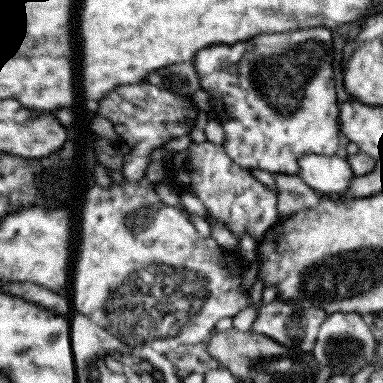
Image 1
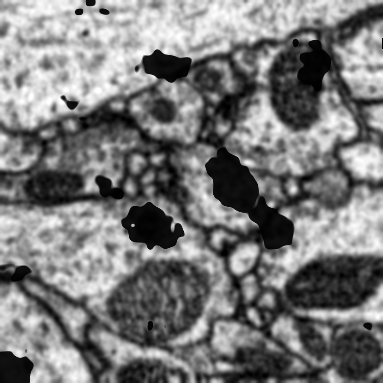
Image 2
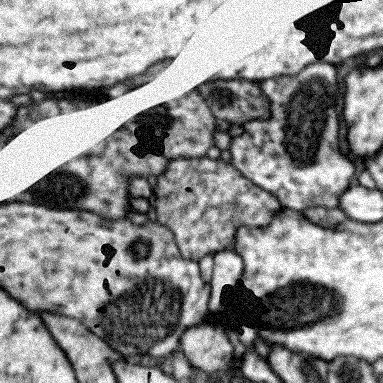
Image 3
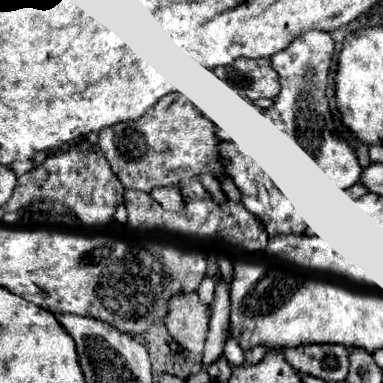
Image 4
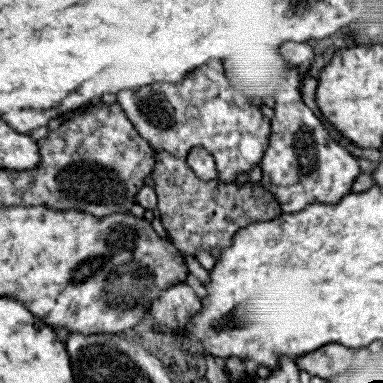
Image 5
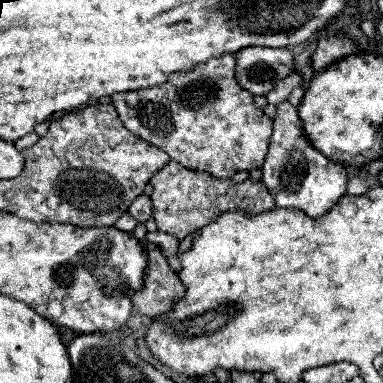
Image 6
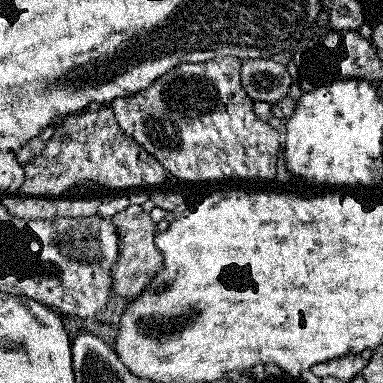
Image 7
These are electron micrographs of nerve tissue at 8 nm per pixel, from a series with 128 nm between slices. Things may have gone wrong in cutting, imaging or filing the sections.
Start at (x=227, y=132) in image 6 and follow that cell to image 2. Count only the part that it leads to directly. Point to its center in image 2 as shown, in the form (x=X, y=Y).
(x=174, y=112)

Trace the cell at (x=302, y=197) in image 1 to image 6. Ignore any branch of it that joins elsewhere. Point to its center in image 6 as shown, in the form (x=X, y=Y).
(x=356, y=186)

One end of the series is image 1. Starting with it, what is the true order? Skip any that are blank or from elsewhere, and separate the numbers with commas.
1, 2, 3, 4, 5, 6, 7

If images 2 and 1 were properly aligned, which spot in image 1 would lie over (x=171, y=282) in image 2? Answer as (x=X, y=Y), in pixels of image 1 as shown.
(x=153, y=283)

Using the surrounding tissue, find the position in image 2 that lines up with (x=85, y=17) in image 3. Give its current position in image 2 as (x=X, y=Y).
(x=96, y=28)

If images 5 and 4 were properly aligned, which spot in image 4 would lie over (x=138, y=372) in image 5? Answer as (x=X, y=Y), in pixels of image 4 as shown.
(x=136, y=374)

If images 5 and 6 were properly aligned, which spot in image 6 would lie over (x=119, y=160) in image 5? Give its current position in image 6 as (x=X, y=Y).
(x=115, y=164)

